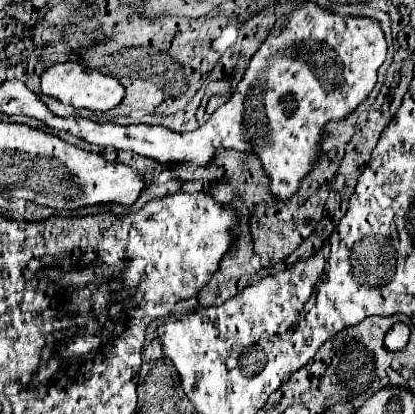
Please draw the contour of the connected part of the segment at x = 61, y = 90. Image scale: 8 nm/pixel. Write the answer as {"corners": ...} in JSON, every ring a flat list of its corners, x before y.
{"corners":[[63,62,47,68,41,76,41,92,63,104,87,110,111,110,125,98,125,86,117,78,101,74,99,70,89,70,77,62]]}

